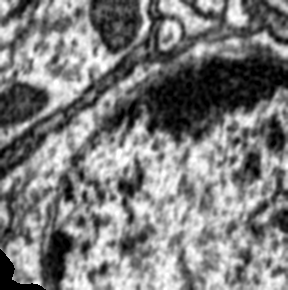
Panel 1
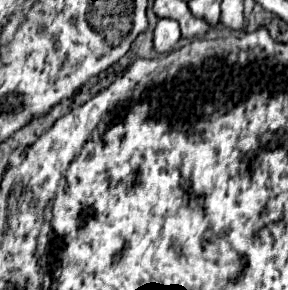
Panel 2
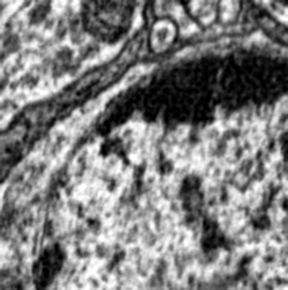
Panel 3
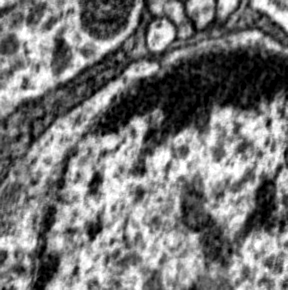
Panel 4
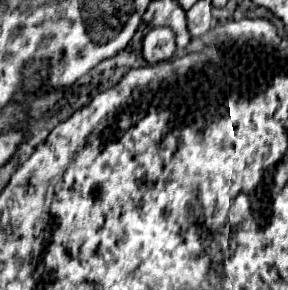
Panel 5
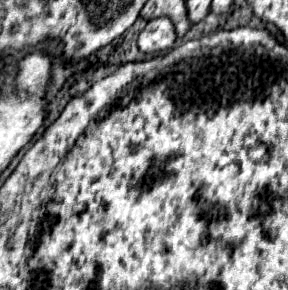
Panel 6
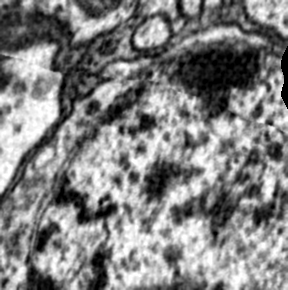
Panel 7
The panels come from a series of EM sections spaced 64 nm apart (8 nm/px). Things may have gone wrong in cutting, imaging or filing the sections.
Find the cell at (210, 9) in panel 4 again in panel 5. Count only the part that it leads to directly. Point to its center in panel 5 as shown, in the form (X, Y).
(200, 17)

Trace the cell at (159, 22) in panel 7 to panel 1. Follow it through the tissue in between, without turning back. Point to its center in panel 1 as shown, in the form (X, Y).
(169, 33)

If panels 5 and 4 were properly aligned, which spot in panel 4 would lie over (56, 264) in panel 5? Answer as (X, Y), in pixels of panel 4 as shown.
(55, 255)

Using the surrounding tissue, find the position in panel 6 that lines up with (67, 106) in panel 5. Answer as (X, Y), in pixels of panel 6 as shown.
(66, 97)

